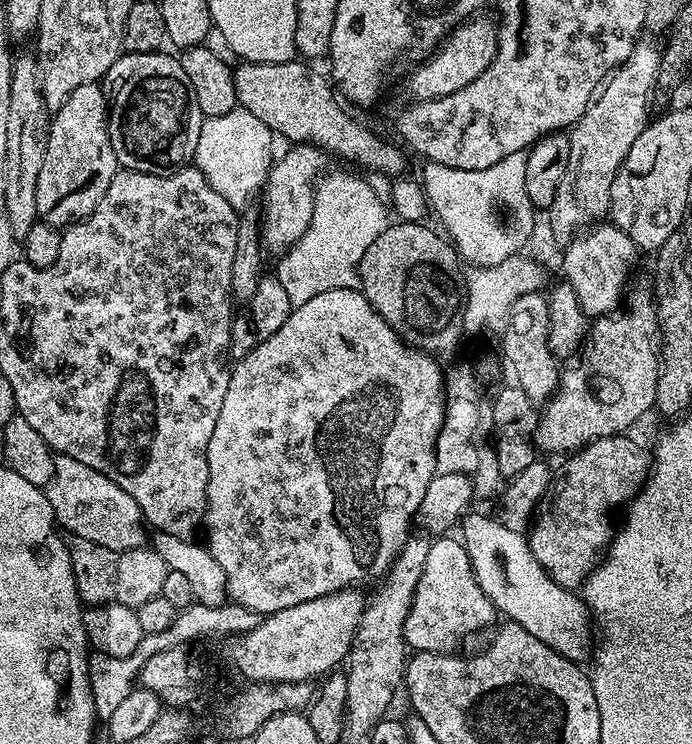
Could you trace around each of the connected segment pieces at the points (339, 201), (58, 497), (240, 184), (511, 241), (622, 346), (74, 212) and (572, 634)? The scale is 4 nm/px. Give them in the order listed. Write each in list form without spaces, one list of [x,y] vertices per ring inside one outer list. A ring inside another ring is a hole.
[[[329,171],[316,184],[314,214],[310,226],[306,226],[306,234],[281,255],[284,257],[280,265],[274,268],[274,275],[282,282],[293,308],[302,306],[302,302],[310,302],[314,294],[326,290],[359,289],[362,254],[366,254],[374,238],[378,238],[389,223],[390,208],[385,197],[383,200],[362,177]]]
[[[57,455],[52,480],[46,486],[46,495],[55,523],[65,533],[98,542],[98,546],[106,546],[118,554],[145,547],[146,521],[138,502],[134,502],[134,498],[130,498],[122,486],[106,478],[106,474],[69,456]]]
[[[237,106],[234,110],[230,110],[230,114],[209,116],[204,119],[202,130],[198,134],[194,166],[204,175],[206,182],[210,182],[210,186],[214,186],[214,190],[218,190],[218,194],[222,194],[222,198],[226,198],[226,202],[230,202],[230,206],[240,210],[248,204],[247,200],[255,192],[257,195],[263,189],[264,182],[268,178],[268,171],[272,169],[274,163],[272,140],[274,141],[274,134],[268,129],[266,122],[254,118],[254,114],[250,114],[250,110]]]
[[[515,151],[513,154],[508,154],[506,158],[494,163],[485,170],[458,170],[457,167],[444,167],[441,163],[427,161],[422,176],[420,176],[423,191],[426,196],[426,201],[438,216],[441,224],[444,226],[443,231],[455,246],[461,259],[469,265],[475,267],[492,268],[498,266],[510,258],[511,255],[523,251],[528,240],[534,232],[536,224],[536,209],[533,203],[529,200],[529,195],[526,193],[526,167],[528,159],[528,151]],[[496,202],[502,202],[512,212],[512,218],[518,224],[510,224],[505,229],[496,212]]]
[[[629,291],[626,303],[619,310],[591,321],[584,347],[579,353],[577,364],[561,371],[556,391],[551,400],[543,405],[540,421],[536,427],[536,446],[541,453],[579,452],[598,438],[627,433],[644,415],[656,407],[656,391],[660,377],[658,355],[658,333],[660,324],[656,320],[656,301],[653,293]]]
[[[99,83],[78,86],[78,90],[70,93],[66,102],[62,102],[62,106],[55,109],[47,125],[45,158],[42,160],[42,168],[38,173],[37,214],[43,223],[51,224],[53,228],[63,229],[88,216],[94,210],[94,206],[102,202],[102,194],[106,194],[106,186],[110,186],[118,170],[114,146],[110,142],[108,133],[110,100],[106,92],[104,96],[100,87]]]
[[[475,512],[463,517],[462,543],[482,592],[490,598],[497,613],[511,623],[530,630],[538,642],[546,642],[550,650],[562,654],[568,660],[587,661],[594,644],[594,621],[583,595],[571,588],[558,586],[558,582],[554,582],[554,578],[542,570],[524,532],[510,530],[491,515],[488,517]]]

